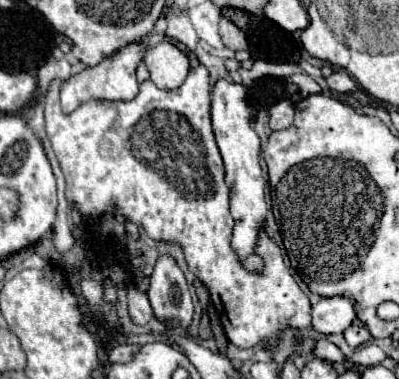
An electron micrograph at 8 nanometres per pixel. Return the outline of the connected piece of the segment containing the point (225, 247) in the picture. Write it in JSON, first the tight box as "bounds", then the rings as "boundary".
{"bounds":[45,65,311,349],"boundary":[[[205,65],[193,67],[185,83],[177,89],[165,91],[147,79],[139,85],[139,95],[133,101],[89,101],[71,115],[61,111],[59,85],[61,79],[55,79],[45,99],[47,137],[65,173],[65,195],[81,215],[99,217],[105,213],[121,213],[133,223],[141,225],[151,239],[163,239],[181,245],[189,269],[209,289],[211,301],[219,313],[229,341],[241,349],[253,347],[259,341],[267,341],[269,347],[275,347],[275,339],[283,333],[285,327],[305,329],[311,325],[311,303],[285,267],[279,247],[265,231],[259,233],[257,243],[257,253],[265,261],[261,273],[245,271],[237,261],[235,251],[231,249],[231,193],[223,179],[223,161],[211,129],[211,87]]]}

